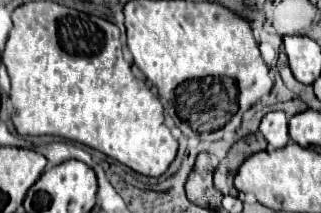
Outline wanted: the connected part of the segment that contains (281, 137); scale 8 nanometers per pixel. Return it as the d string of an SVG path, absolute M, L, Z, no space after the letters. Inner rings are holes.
M275 111L275 113L267 113L261 121L261 127L259 127L261 135L267 139L269 147L273 149L281 149L287 145L289 141L289 133L287 133L287 115L281 113L281 111Z

